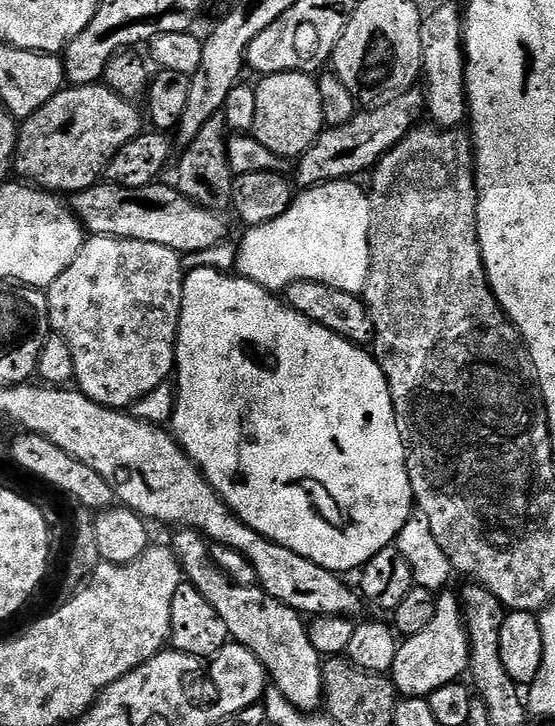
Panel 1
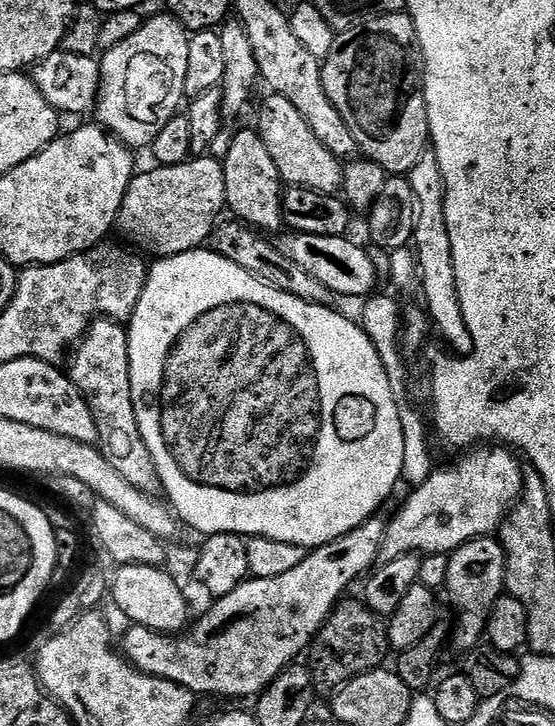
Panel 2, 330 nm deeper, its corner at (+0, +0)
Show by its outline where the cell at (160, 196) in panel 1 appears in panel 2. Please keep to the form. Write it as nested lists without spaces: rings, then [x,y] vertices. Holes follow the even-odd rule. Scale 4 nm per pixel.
[[[288,230],[277,235],[274,243],[283,256],[298,265],[298,270],[306,270],[306,274],[311,274],[318,282],[322,282],[322,286],[326,286],[333,297],[370,297],[377,291],[376,264],[366,249],[359,248],[354,241],[348,239],[347,235],[327,236]]]

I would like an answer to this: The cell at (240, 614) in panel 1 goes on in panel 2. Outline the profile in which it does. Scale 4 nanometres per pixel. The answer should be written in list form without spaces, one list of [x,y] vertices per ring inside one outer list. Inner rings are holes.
[[[93,320],[83,340],[76,345],[66,364],[74,386],[84,396],[90,414],[94,414],[94,426],[98,426],[100,453],[134,486],[149,494],[160,488],[158,470],[146,442],[142,442],[142,430],[138,430],[138,418],[134,418],[134,398],[130,398],[130,342],[127,327],[119,320]]]

